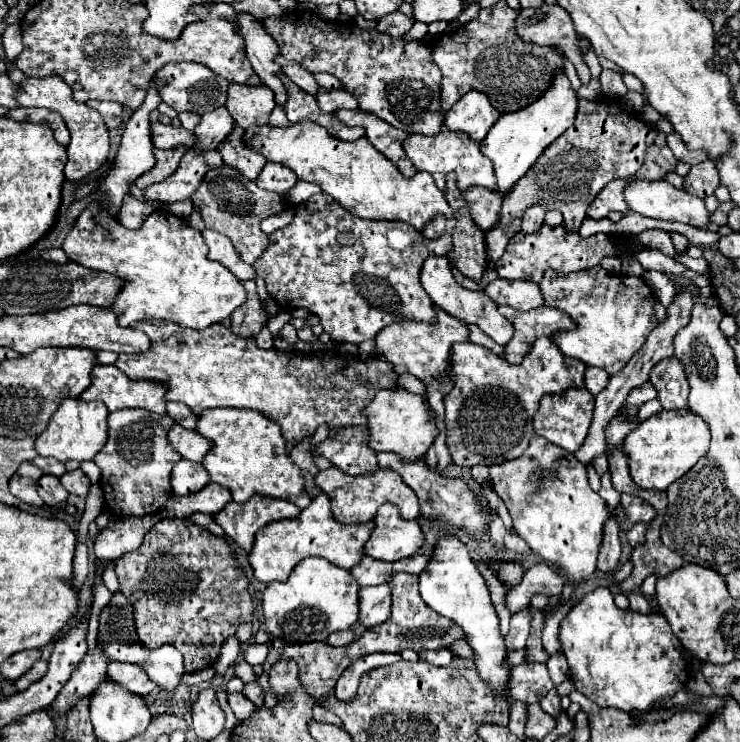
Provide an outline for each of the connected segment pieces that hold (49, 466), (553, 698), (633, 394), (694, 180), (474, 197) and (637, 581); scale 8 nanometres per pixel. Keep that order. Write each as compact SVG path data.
M36 457L34 461L32 461L36 467L40 467L44 473L52 473L52 475L56 475L56 477L60 477L64 471L66 471L66 467L64 467L64 463L60 463L58 459L54 459L54 457Z
M552 689L542 701L540 701L540 707L548 713L548 715L552 715L552 717L558 717L560 713L562 713L562 707L560 707L560 697L558 697L558 693L556 693L556 689Z
M644 383L644 385L640 385L640 387L634 387L634 391L630 391L626 403L638 407L638 405L642 405L642 403L654 399L654 397L656 397L656 389L652 387L652 383Z
M714 159L698 163L698 169L690 169L686 175L686 191L696 195L696 197L710 197L714 189L720 185L720 175L718 169L714 167Z
M472 187L464 193L464 199L470 205L474 223L484 229L490 231L490 227L494 227L494 223L498 223L498 215L500 215L500 207L502 207L502 195L486 189L486 187Z
M654 519L648 527L648 533L646 533L646 543L644 545L638 545L634 551L632 551L632 563L634 563L634 569L630 573L628 579L624 579L620 583L620 589L624 593L630 593L630 591L636 591L636 587L642 585L642 581L646 579L646 575L650 573L656 573L658 577L664 577L668 573L672 573L674 569L682 567L682 557L674 551L670 551L662 541L660 541L660 525L662 525L662 519Z

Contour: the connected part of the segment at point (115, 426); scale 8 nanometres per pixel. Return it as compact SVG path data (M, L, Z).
M122 409L108 415L108 425L108 441L94 457L94 463L102 471L100 487L104 491L106 509L116 517L142 517L156 513L172 495L170 471L182 459L182 455L166 443L166 431L170 431L174 419L146 409Z

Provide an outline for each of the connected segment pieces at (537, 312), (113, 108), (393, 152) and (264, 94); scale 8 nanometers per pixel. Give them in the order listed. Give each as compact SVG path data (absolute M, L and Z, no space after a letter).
M500 305L498 311L508 321L512 321L512 325L516 329L512 341L504 347L506 361L516 363L516 365L522 363L522 359L528 355L530 343L534 343L538 337L542 337L542 335L552 337L558 331L574 329L574 321L566 313L556 311L552 307L546 307L546 305L532 309L532 311L526 311L526 313L520 313L520 311L514 311L512 307Z
M86 101L86 105L104 117L108 129L116 129L122 123L122 105L114 101Z
M340 109L334 113L342 123L346 123L348 127L364 127L366 129L366 139L380 151L384 153L390 161L394 161L394 165L402 171L404 177L414 177L418 171L416 167L410 163L410 159L404 153L402 141L406 141L408 133L396 127L390 127L390 123L378 119L376 115L370 113L358 113L358 109L350 111L350 109Z
M230 83L226 107L236 125L240 125L242 129L250 129L254 125L266 125L276 103L274 93L266 85L246 87Z

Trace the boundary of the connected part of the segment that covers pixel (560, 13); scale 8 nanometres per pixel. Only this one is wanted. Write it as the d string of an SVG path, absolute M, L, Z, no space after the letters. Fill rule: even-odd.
M542 5L538 9L522 9L518 13L516 31L520 39L536 45L560 45L566 57L576 65L582 83L588 83L590 71L578 51L578 39L570 15L558 5Z

